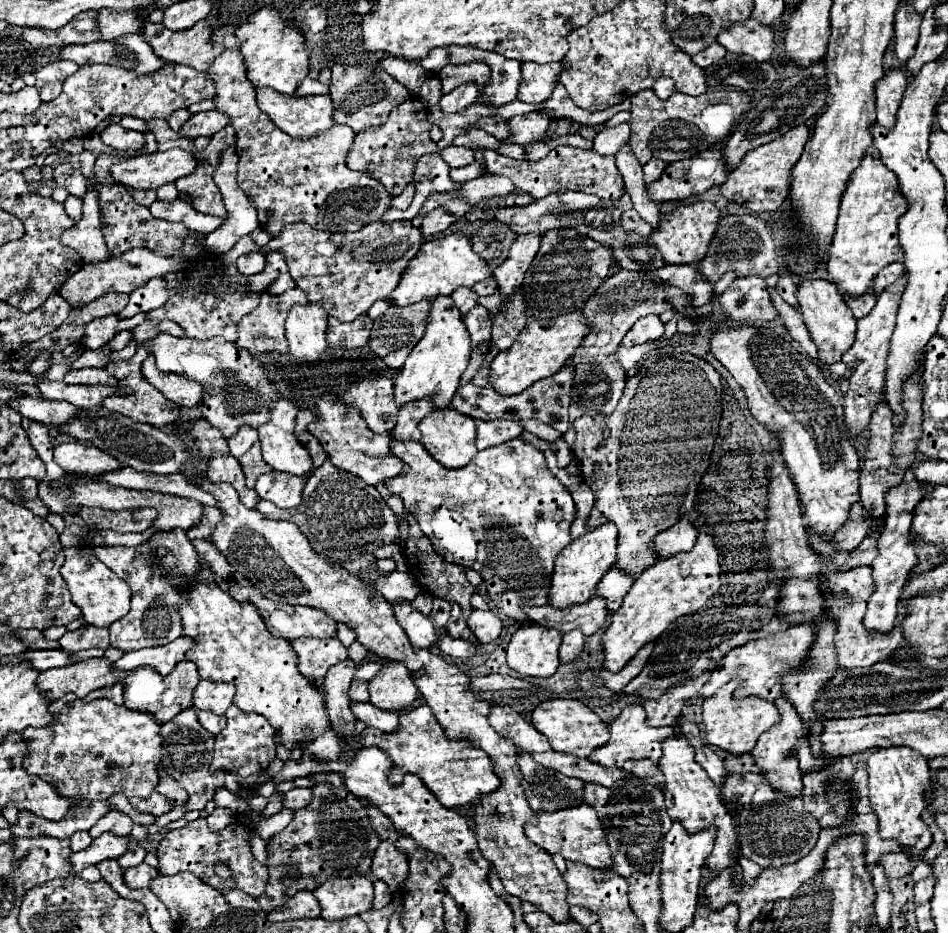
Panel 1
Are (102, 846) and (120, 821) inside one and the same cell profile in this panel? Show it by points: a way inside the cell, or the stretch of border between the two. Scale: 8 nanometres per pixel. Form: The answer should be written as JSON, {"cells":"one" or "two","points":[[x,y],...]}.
{"cells":"two","points":[[93,839],[96,839],[98,838],[98,836],[101,836],[105,833],[110,833],[111,835],[116,835],[119,837],[131,837]]}

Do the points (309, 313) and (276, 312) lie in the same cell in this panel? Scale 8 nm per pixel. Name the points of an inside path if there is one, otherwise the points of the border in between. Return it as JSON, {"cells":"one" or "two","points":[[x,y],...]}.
{"cells":"two","points":[[289,351],[289,346],[285,337],[285,321],[288,312],[290,311],[290,308],[293,308],[296,304],[309,303]]}

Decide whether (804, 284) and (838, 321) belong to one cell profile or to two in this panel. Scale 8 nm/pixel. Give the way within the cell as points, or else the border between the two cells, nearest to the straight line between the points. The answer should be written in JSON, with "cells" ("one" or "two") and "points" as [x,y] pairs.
{"cells":"one","points":[[816,304]]}

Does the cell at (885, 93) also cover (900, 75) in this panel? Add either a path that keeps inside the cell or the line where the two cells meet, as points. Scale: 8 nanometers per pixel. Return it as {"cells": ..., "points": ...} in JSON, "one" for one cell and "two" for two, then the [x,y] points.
{"cells":"one","points":[[893,84]]}

